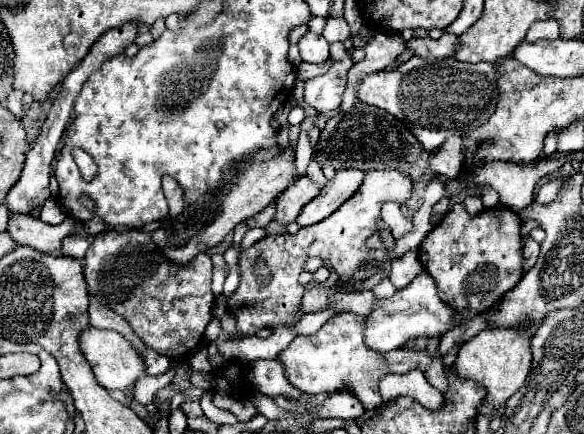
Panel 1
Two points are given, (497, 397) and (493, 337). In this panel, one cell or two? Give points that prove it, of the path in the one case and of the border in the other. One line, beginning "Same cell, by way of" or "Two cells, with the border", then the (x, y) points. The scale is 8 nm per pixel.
Same cell, by way of (490, 366)

